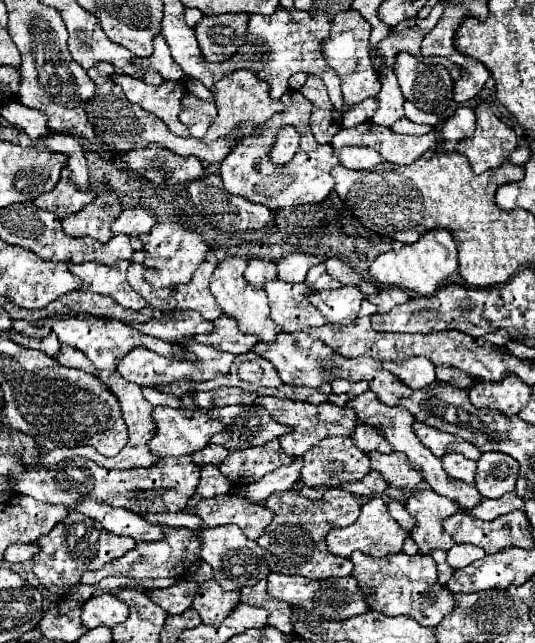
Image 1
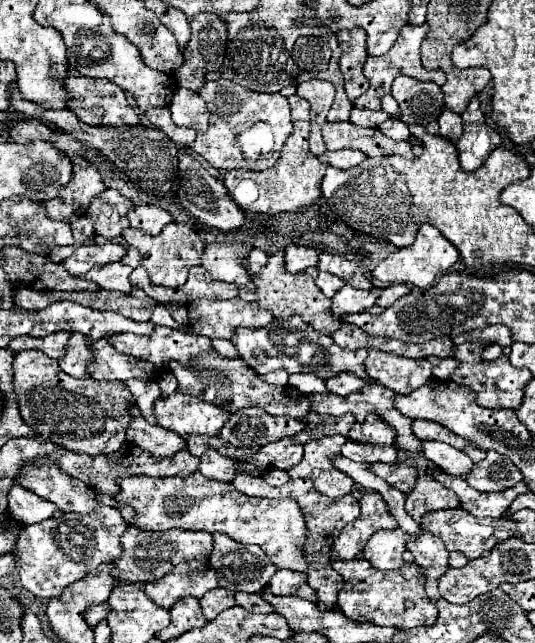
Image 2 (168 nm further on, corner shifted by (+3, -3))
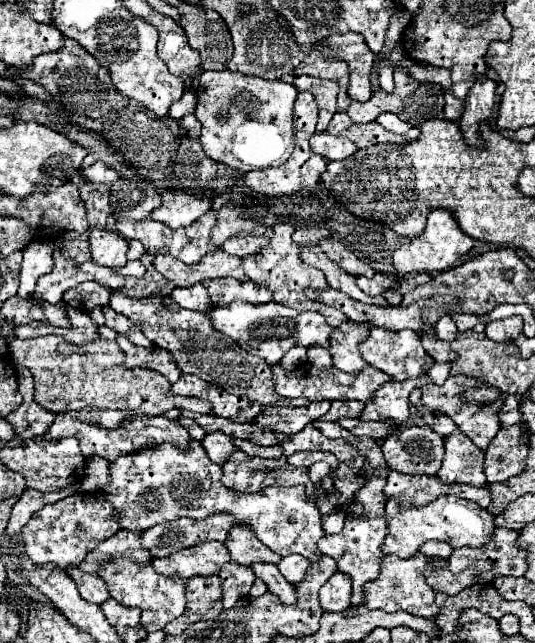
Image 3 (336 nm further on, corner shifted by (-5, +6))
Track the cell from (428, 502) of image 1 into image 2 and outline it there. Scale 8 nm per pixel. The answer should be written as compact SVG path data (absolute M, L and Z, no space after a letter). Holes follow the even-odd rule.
M431 472L419 474L415 490L411 490L405 500L407 514L417 522L421 522L421 518L427 512L441 508L457 508L457 506L459 506L459 498L449 488L443 488L443 484L439 484L431 476Z

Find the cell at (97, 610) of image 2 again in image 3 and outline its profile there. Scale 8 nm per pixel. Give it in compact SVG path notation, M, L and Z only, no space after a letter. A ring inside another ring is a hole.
M69 567L67 573L71 575L71 579L75 579L75 583L79 587L79 593L81 593L81 597L85 601L101 605L101 603L105 603L111 597L109 591L107 591L107 585L103 583L101 577L97 577L97 575L83 575L77 567Z

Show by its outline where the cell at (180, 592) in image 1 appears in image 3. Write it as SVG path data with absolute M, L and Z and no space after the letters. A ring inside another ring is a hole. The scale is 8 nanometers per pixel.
M207 541L195 547L177 551L167 559L157 559L153 561L153 567L159 575L165 575L169 579L179 577L183 583L187 583L195 575L201 575L201 577L217 575L227 561L229 561L229 555L223 543Z

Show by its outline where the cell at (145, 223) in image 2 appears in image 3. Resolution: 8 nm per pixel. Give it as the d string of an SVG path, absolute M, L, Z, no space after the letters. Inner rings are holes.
M165 191L161 199L163 203L157 209L153 209L149 217L165 223L171 229L187 227L211 209L211 199L207 195L187 195L181 191Z

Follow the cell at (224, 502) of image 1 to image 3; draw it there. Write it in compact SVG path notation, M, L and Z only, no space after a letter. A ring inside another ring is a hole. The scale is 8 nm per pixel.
M191 441L187 453L163 443L133 455L123 455L109 465L111 483L103 489L105 499L121 515L119 523L127 531L145 531L157 523L175 521L181 517L205 519L213 513L229 513L235 523L249 527L271 551L281 557L299 553L311 563L317 563L317 541L325 535L321 515L315 503L307 497L303 485L267 487L257 493L241 493L221 483L223 471L207 459L199 441Z

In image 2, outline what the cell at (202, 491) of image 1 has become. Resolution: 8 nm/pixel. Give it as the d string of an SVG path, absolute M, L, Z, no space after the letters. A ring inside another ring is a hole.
M209 448L201 456L199 472L203 472L203 476L207 476L207 478L215 478L221 482L233 482L235 474L237 474L237 466L235 466L235 460L221 456L219 452L215 452L215 448Z

